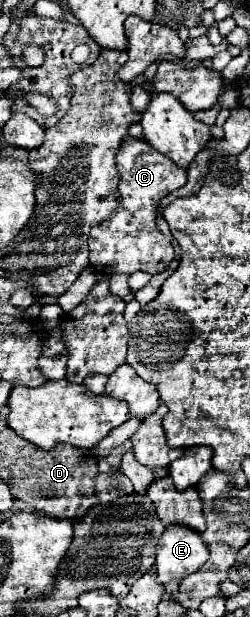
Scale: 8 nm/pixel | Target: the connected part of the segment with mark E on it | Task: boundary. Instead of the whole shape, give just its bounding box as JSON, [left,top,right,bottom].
[155,524,209,584]

